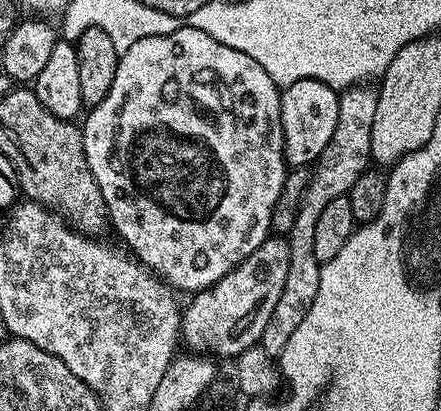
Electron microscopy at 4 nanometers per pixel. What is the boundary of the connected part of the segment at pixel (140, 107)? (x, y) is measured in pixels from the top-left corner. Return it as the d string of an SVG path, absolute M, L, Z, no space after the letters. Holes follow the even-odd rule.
M188 25L178 26L176 31L159 37L143 37L139 41L135 41L135 45L131 45L131 49L120 52L115 69L115 81L111 85L107 97L103 97L103 101L99 101L99 105L92 108L84 116L84 119L81 136L87 153L87 165L91 165L91 173L103 193L108 222L125 238L126 245L134 251L132 254L150 272L156 273L166 284L178 292L181 290L196 293L213 287L223 276L231 273L231 269L235 269L244 259L251 257L251 253L255 253L255 249L259 249L259 245L263 245L265 239L270 238L271 209L275 209L275 201L279 201L279 193L283 189L287 170L283 125L281 124L281 91L277 83L271 81L271 77L267 77L267 69L263 69L263 65L259 65L259 61L251 61L251 57L247 57L247 53L239 53L239 49L231 49L231 45L223 45L223 41L215 41L215 37L207 37L207 33ZM235 65L237 65L237 77L233 75L233 79L231 79L229 67L235 67ZM147 141L151 141L151 147L153 147L153 161L159 161L159 181L155 183L155 189L151 189L151 191L141 187L137 171L135 171L135 169L141 169L141 173L143 173L143 163L151 157L151 155L145 155L149 149L149 147L145 147L145 145L149 145ZM225 157L233 159L233 161L237 159L237 181L235 181L233 189L231 187L227 189L227 197L225 197L225 187L227 187L225 185L225 165L227 165ZM167 197L169 199L183 197L183 199L179 199L181 209L175 211L179 215L163 213L167 209L175 209L175 207L167 205Z

